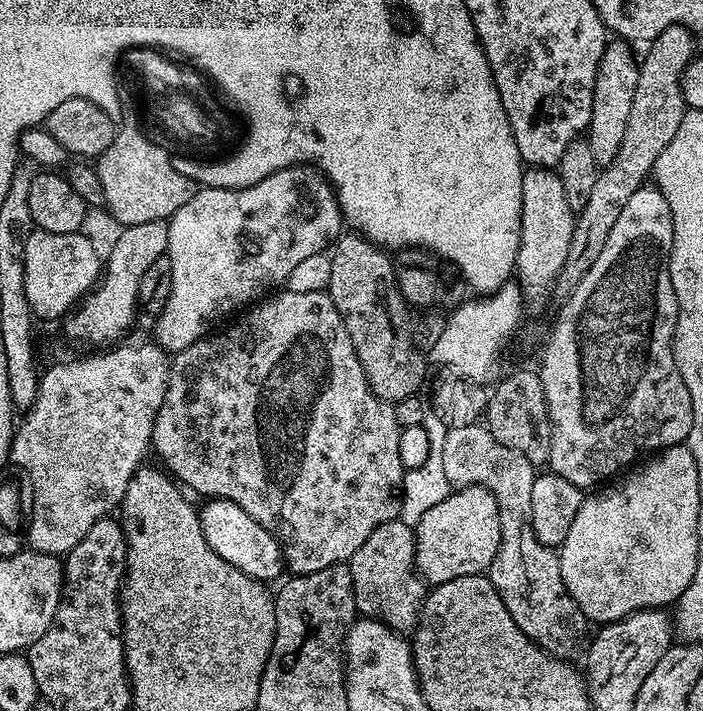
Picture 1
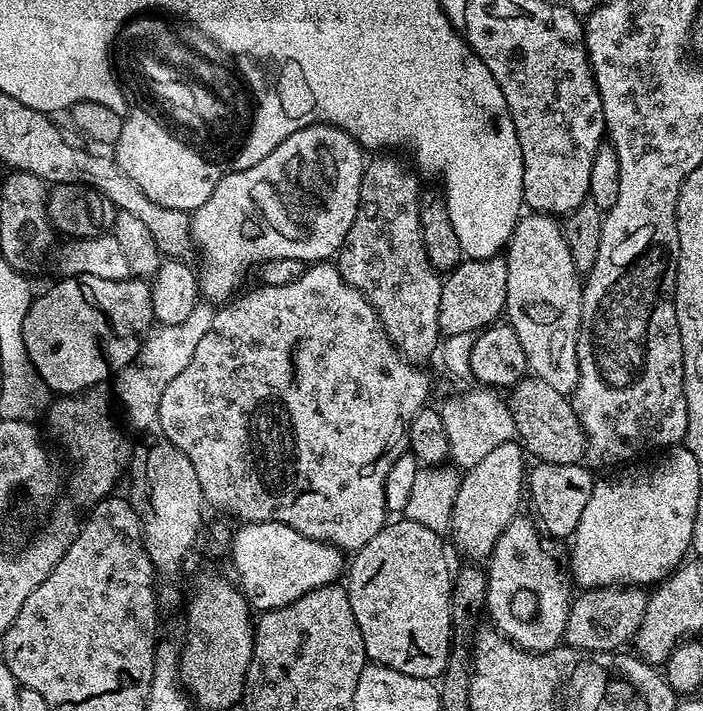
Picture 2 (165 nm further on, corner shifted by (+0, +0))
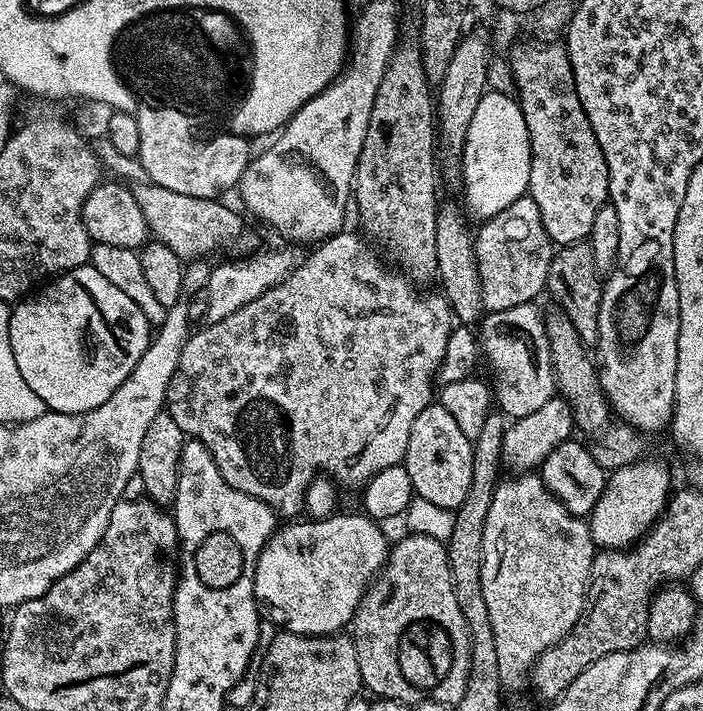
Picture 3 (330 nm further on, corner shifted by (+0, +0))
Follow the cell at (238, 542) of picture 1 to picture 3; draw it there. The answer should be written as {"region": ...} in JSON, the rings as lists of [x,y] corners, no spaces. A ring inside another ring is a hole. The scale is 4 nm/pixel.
{"region":[[[331,514],[324,519],[313,519],[310,524],[288,522],[277,527],[254,570],[254,594],[265,609],[273,608],[272,616],[281,629],[303,636],[334,636],[351,625],[354,614],[362,602],[364,592],[388,558],[390,540],[384,537],[379,523],[367,514],[338,516]]]}

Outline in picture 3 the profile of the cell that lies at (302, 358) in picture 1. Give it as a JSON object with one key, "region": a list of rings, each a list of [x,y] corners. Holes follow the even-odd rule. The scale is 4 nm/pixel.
{"region":[[[341,230],[335,236],[330,236],[326,240],[319,241],[311,249],[313,250],[309,256],[305,255],[300,261],[300,265],[291,272],[286,279],[271,288],[266,290],[266,294],[262,294],[262,298],[254,298],[254,302],[246,302],[246,306],[242,306],[242,310],[234,310],[234,314],[226,314],[226,318],[222,318],[222,322],[214,322],[213,324],[205,323],[204,329],[201,332],[193,331],[189,335],[186,346],[182,346],[180,357],[178,358],[178,370],[174,370],[174,374],[168,383],[168,398],[166,401],[166,410],[170,414],[170,418],[174,418],[174,422],[178,422],[178,426],[183,430],[185,437],[202,442],[202,446],[206,446],[206,450],[210,450],[210,454],[214,458],[214,462],[218,466],[218,470],[222,474],[222,478],[226,478],[226,482],[230,482],[230,486],[234,486],[234,490],[242,490],[242,494],[250,494],[254,498],[258,498],[262,502],[266,502],[272,511],[284,518],[296,518],[296,516],[305,511],[304,495],[307,493],[307,488],[310,486],[313,479],[321,474],[327,474],[337,485],[345,484],[348,488],[359,489],[374,478],[375,475],[387,467],[394,467],[403,461],[406,454],[406,442],[410,442],[410,426],[414,422],[414,418],[418,418],[418,414],[422,414],[422,410],[426,410],[426,406],[433,403],[434,388],[432,392],[432,380],[437,379],[440,363],[446,354],[446,342],[450,338],[454,327],[454,317],[451,308],[448,307],[448,299],[439,291],[436,292],[419,292],[415,288],[413,281],[407,275],[401,274],[399,271],[387,272],[382,265],[376,261],[376,256],[349,230]]]}

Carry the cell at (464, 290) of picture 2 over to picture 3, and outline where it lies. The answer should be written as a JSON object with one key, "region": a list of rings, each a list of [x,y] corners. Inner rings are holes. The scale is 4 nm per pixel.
{"region":[[[525,194],[519,196],[506,210],[487,217],[474,236],[478,278],[482,286],[485,313],[510,310],[510,306],[533,303],[539,292],[548,287],[548,271],[554,245],[542,226],[538,202]]]}

